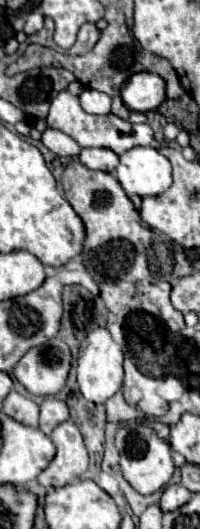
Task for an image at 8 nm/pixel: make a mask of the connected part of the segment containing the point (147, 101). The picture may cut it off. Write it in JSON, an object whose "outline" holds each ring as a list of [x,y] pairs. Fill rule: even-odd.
{"outline":[[[137,73],[123,85],[121,97],[131,111],[153,111],[165,101],[165,81],[157,73]]]}

